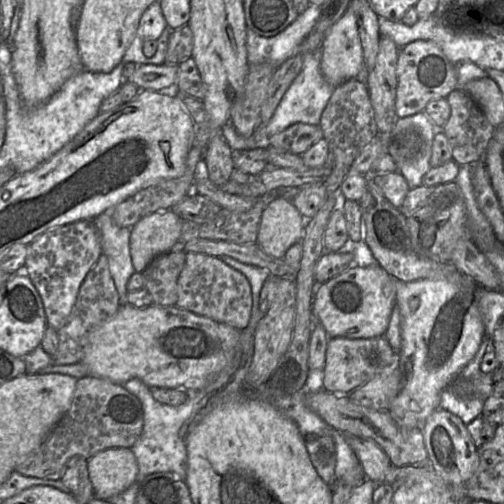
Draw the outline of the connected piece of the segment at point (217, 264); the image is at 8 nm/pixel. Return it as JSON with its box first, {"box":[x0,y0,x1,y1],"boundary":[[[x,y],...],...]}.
{"box":[176,252,252,331],"boundary":[[[187,252],[178,283],[176,306],[241,331],[249,323],[252,311],[251,287],[247,278],[220,258]]]}

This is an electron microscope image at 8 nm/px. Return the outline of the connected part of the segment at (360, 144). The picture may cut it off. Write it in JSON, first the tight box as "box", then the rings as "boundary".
{"box":[319,78,378,195],"boundary":[[[357,78],[337,86],[322,113],[319,125],[336,158],[331,173],[323,181],[329,195],[341,186],[354,160],[378,134],[367,86]]]}

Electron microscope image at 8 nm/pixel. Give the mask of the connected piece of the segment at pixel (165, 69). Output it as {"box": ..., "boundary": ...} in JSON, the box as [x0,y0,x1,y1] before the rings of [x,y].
{"box":[124,64,177,91],"boundary":[[[143,64],[139,65],[129,78],[124,79],[124,82],[134,83],[139,89],[159,91],[175,84],[177,70],[177,64]]]}

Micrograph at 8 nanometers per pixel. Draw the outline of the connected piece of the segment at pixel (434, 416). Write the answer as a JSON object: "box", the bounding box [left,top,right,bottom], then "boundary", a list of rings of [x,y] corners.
{"box":[423,408,478,485],"boundary":[[[442,408],[435,410],[424,423],[423,436],[428,461],[445,482],[460,485],[473,475],[477,464],[478,448],[466,424],[458,416]]]}

